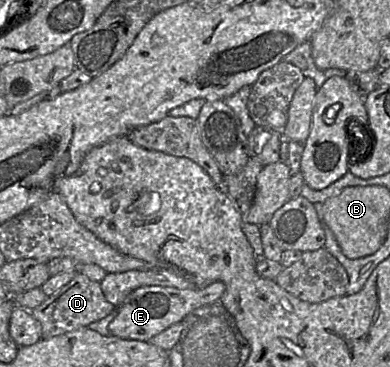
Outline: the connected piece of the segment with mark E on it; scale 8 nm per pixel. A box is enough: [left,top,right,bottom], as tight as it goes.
[109,282,225,341]

